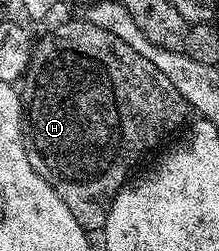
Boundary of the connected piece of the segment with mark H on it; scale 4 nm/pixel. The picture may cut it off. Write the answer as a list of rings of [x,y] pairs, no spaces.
[[[85,18],[52,29],[39,44],[37,41],[33,45],[20,95],[26,153],[32,170],[64,198],[64,206],[72,210],[72,218],[90,234],[97,228],[105,229],[112,202],[118,191],[126,187],[132,176],[130,171],[141,162],[142,155],[152,151],[169,132],[187,123],[186,99],[168,82],[168,77],[160,74],[148,58],[136,54],[128,42],[108,30],[100,30],[100,26],[92,26]]]

